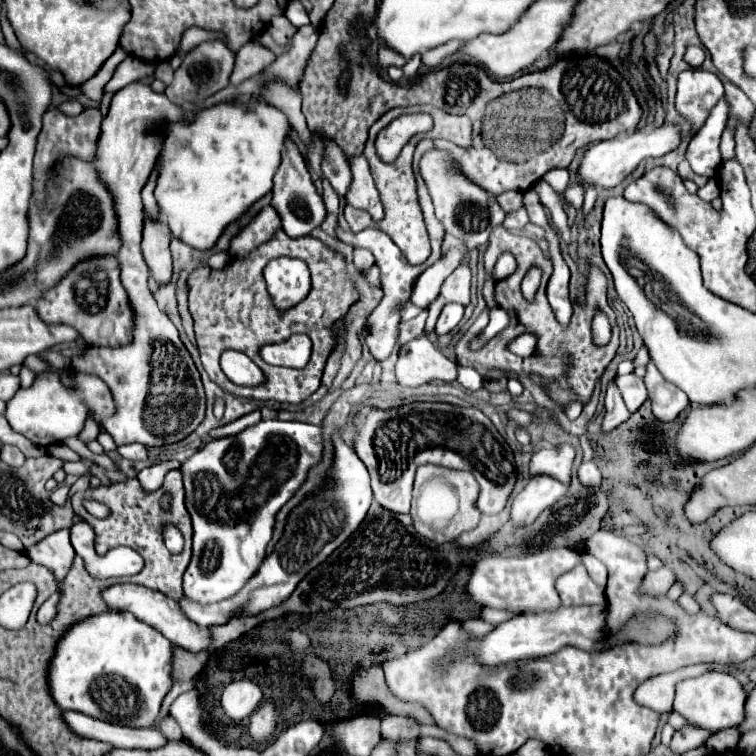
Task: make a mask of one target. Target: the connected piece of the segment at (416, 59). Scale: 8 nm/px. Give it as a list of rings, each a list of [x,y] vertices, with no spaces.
[[[420,53],[412,55],[412,57],[406,61],[406,65],[402,67],[404,77],[406,77],[406,79],[414,79],[416,73],[418,73],[418,67],[420,67]]]

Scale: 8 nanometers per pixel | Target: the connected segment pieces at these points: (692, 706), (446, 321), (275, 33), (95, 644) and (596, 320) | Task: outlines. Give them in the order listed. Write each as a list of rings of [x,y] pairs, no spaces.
[[[706,673],[696,679],[684,679],[676,685],[674,711],[678,711],[688,721],[704,729],[722,731],[736,727],[740,725],[740,721],[744,721],[744,703],[746,703],[746,691],[736,677],[728,673]]]
[[[450,303],[450,305],[444,305],[442,313],[440,313],[440,319],[436,323],[436,335],[446,335],[450,333],[462,319],[462,313],[464,313],[464,307],[458,305],[458,303]]]
[[[274,17],[268,25],[268,33],[272,35],[272,39],[278,43],[278,45],[286,45],[290,41],[290,37],[296,33],[296,27],[284,17]]]
[[[102,613],[72,625],[58,641],[56,655],[50,661],[48,685],[56,705],[80,711],[100,721],[128,725],[128,727],[154,727],[160,705],[172,687],[172,643],[150,625],[136,619],[132,613]]]
[[[596,311],[592,317],[592,339],[596,345],[606,345],[611,338],[611,326],[608,317],[602,311]]]

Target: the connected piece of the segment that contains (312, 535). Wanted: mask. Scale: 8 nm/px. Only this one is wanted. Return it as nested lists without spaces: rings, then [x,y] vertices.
[[[338,433],[334,435],[334,445],[334,485],[330,489],[324,489],[320,495],[306,499],[300,507],[296,507],[290,513],[286,531],[282,539],[276,543],[274,553],[264,559],[258,573],[246,583],[246,587],[238,595],[214,605],[198,605],[188,599],[180,599],[178,603],[188,619],[192,619],[200,627],[212,627],[224,625],[232,617],[254,617],[262,611],[282,605],[294,593],[296,585],[358,529],[372,503],[370,477],[354,449],[350,449]]]

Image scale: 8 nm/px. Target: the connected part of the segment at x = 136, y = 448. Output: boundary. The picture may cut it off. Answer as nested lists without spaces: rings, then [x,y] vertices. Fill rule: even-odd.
[[[140,443],[122,445],[122,447],[118,447],[118,451],[120,451],[120,455],[122,455],[124,459],[130,459],[130,461],[146,461],[146,459],[148,459],[148,451],[146,451],[146,447],[140,445]]]

